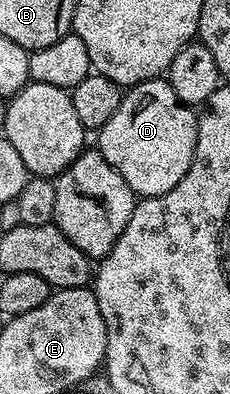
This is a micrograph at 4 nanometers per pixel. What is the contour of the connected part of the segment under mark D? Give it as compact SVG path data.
M168 79L144 80L122 95L119 110L96 133L96 147L138 197L167 194L187 174L195 154L198 113L171 90Z

